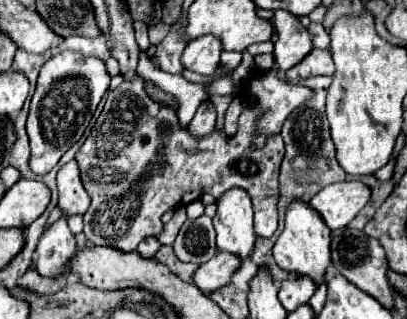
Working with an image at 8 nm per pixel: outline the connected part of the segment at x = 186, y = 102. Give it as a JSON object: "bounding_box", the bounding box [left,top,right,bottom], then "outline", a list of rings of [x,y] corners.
{"bounding_box":[138,52,214,128],"outline":[[[146,52],[140,54],[140,62],[138,62],[138,74],[144,78],[144,80],[150,80],[154,82],[156,86],[164,88],[166,92],[172,92],[178,96],[180,100],[180,110],[178,110],[178,122],[180,122],[180,128],[186,128],[192,120],[192,116],[196,114],[198,106],[208,100],[208,86],[214,82],[188,82],[184,76],[174,76],[174,74],[168,74],[168,72],[162,72],[160,68],[156,68],[152,64],[152,60],[148,60]]]}

